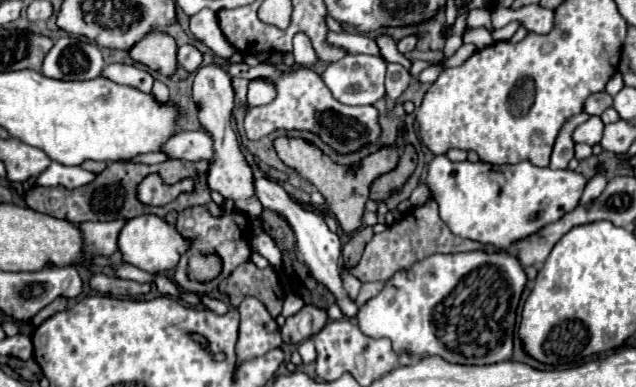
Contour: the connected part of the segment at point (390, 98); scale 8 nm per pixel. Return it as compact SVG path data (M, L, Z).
M387 64L389 70L387 70L387 78L385 78L385 88L387 88L387 102L397 102L399 96L407 90L409 82L411 82L411 76L409 72L401 66L401 64Z

